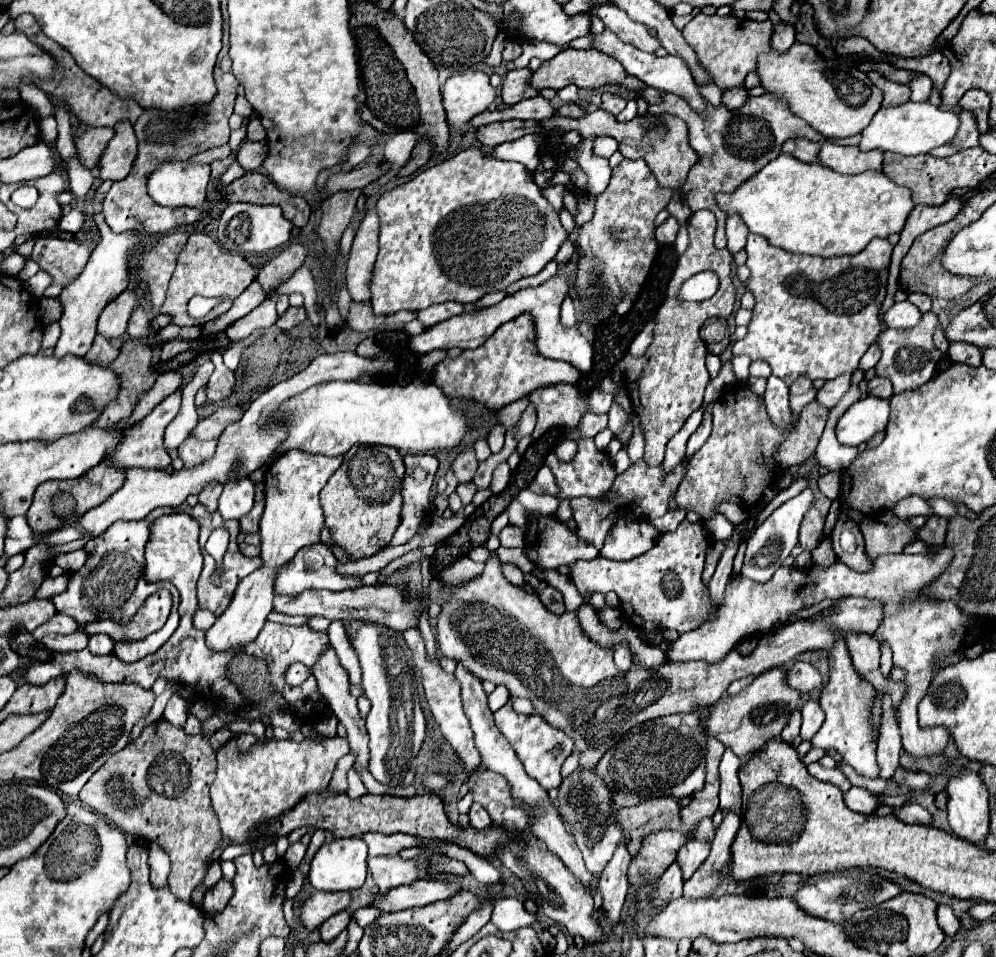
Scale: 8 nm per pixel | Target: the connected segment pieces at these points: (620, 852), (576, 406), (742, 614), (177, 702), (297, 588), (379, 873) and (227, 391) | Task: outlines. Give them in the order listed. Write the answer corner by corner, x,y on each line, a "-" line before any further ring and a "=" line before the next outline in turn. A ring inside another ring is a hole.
619,845
613,853
613,859
607,863
599,877
599,891
603,895
603,909
607,911
607,919
601,921
605,935
613,931
613,927
619,923
621,909
627,901
627,869
631,863
631,853
627,851
627,845
=
560,383
559,385
535,389
535,391
531,393
529,399
531,399
531,403
537,407
537,425
535,425
535,429
531,435
533,440
539,439
539,437
541,437
545,431
549,431
551,427
575,429
575,427
579,425
579,421
581,421
579,417
583,417
585,413
595,413
595,415
599,415
599,413
609,413
609,409
611,409
610,406
614,401
614,393
606,394
597,389
592,390
588,394
578,391
577,386
-
581,395
582,397
586,395
589,401
584,402
=
941,543
941,545
927,545
927,551
919,555
875,557
873,569
867,573
857,573
853,569
847,569
847,565
837,561
829,567
821,565
813,565
809,569
779,567
767,583
755,583
741,575
733,577
725,589
725,601
719,617
711,623
703,623
699,629
681,633
679,639
669,647
667,659
669,661
701,659
707,663
719,663
741,639
747,639
749,635
761,637
765,633
771,633
773,629
787,625
793,613
813,607
825,599
835,601
847,595
875,599
883,605
885,617
881,619
873,637
881,645
891,647
895,667
901,667
905,671
903,683
907,689
897,707
903,749
915,757
941,753
949,743
949,733
943,727
931,727
931,729
919,727
917,705
925,697
933,681
933,675
941,667
953,665
963,657
961,647
965,643
965,631
969,631
969,627
975,625
977,621
977,615
965,615
953,599
931,599
923,595
925,589
945,573
945,569
953,559
953,553
955,553
953,547
-
935,655
941,655
941,661
935,663
933,661
=
175,693
175,695
169,699
169,703
167,703
165,711
163,711
163,717
165,717
169,723
181,727
183,721
185,721
185,717
187,717
187,703
185,703
185,699
=
315,543
297,551
297,555
277,571
275,579
275,593
283,595
299,595
305,589
329,589
329,591
343,591
343,589
357,589
361,587
359,575
341,575
337,573
337,559
330,549
323,543
=
399,855
395,857
369,857
369,871
373,873
373,881
377,883
381,895
389,893
395,887
401,885
411,885
419,879
417,871
417,861
415,859
401,859
=
219,351
211,353
211,361
215,363
215,371
213,371
209,383
205,385
205,393
207,393
207,401
209,403
217,403
217,401
227,399
233,393
233,387
235,387
237,379
235,379
235,373
229,371
223,365

